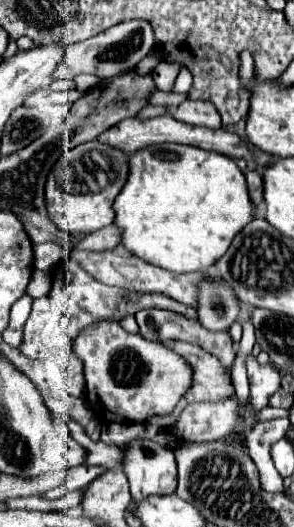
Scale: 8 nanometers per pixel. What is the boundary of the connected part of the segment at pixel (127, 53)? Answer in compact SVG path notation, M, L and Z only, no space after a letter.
M147 20L121 22L121 24L111 26L109 30L101 32L99 36L93 36L93 38L87 38L83 42L73 44L67 50L65 60L59 64L59 70L55 72L55 78L71 80L73 76L83 74L83 72L95 74L99 78L109 78L111 72L123 72L123 70L129 70L131 66L139 64L139 60L145 58L153 48L151 40L155 40L155 34L153 34L153 28Z

